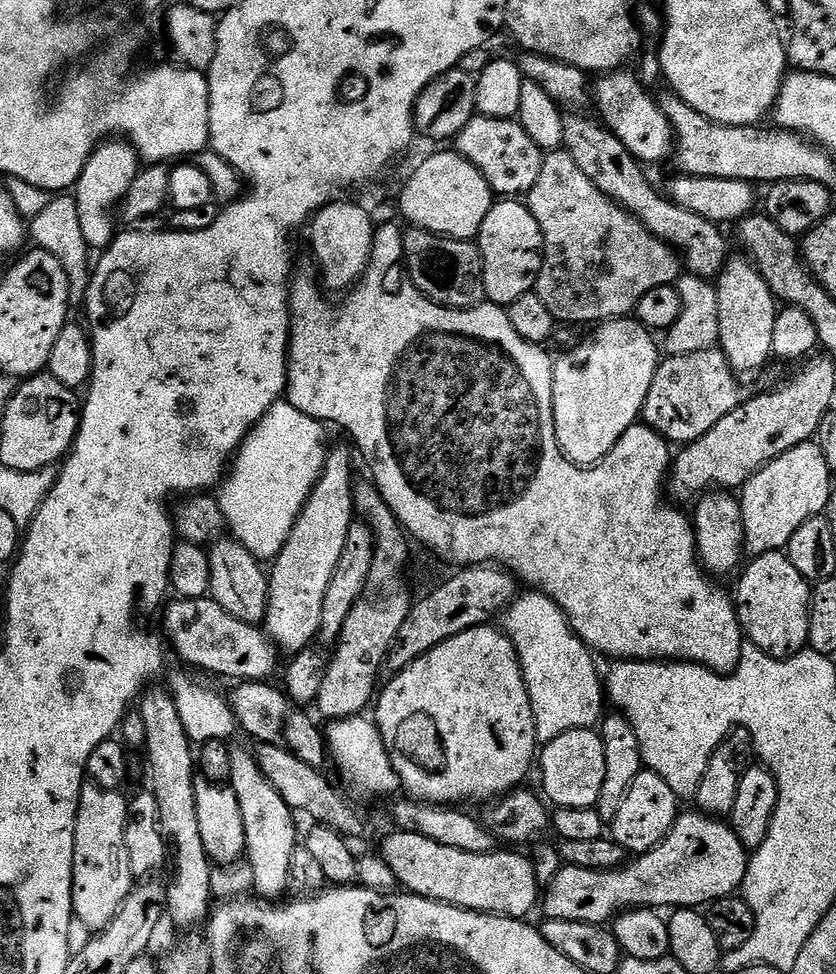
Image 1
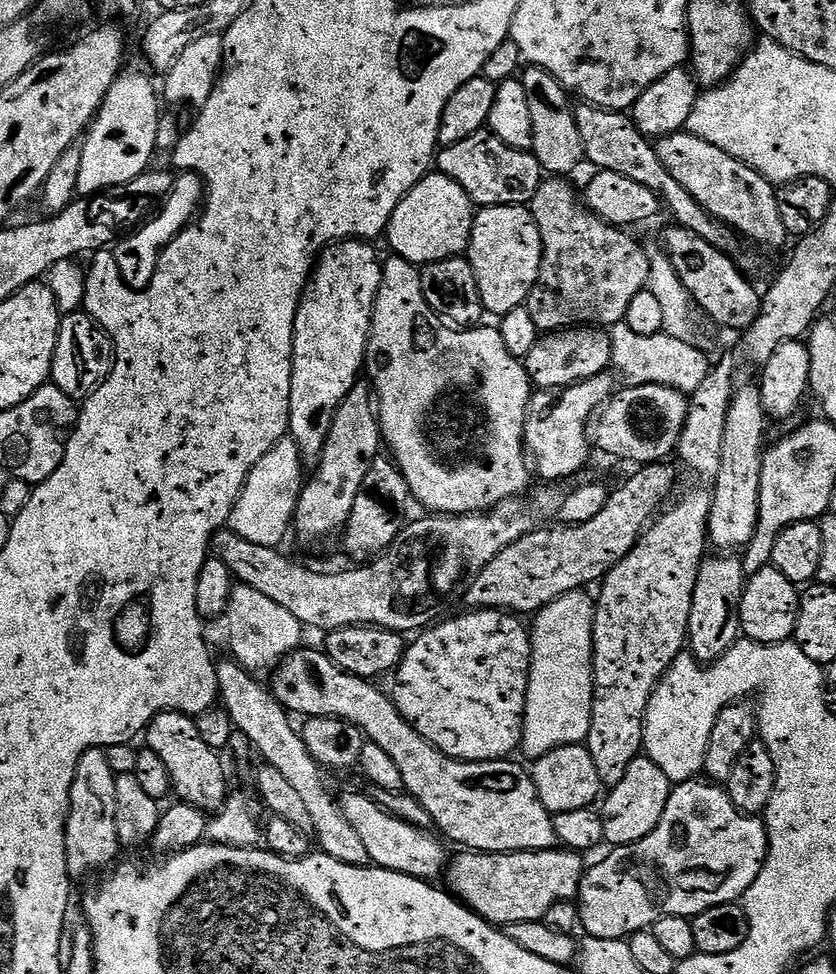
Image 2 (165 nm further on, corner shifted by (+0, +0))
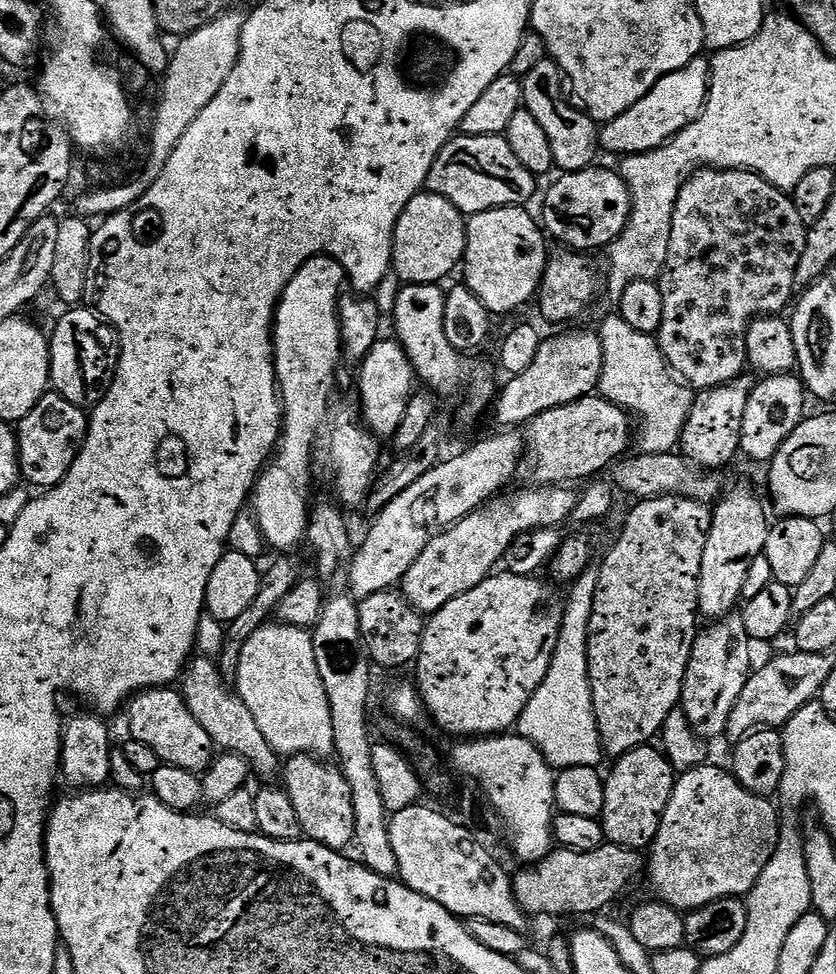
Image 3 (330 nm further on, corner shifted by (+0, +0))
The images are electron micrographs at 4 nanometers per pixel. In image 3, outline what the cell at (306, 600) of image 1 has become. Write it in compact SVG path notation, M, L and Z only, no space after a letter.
M381 338L364 355L363 360L359 361L358 368L360 368L360 412L365 420L363 423L373 436L392 438L401 425L402 418L405 417L406 406L410 405L418 384L410 358L399 340Z

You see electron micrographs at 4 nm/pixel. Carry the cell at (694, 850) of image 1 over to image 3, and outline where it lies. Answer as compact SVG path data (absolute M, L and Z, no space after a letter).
M705 762L688 771L681 771L676 777L675 786L672 788L670 802L662 814L662 822L658 826L658 834L652 839L650 845L652 860L650 856L646 864L647 875L652 875L652 888L656 891L653 892L655 899L659 900L661 904L669 904L671 908L691 910L706 906L710 902L714 902L723 896L735 896L737 898L747 897L748 893L752 891L753 886L758 882L760 872L766 870L766 862L770 862L770 858L774 854L774 850L780 841L782 821L780 821L779 814L776 813L777 805L775 803L772 805L772 803L773 801L767 796L755 796L752 792L747 792L745 788L737 782L736 777L732 775L727 767L719 768L716 764Z

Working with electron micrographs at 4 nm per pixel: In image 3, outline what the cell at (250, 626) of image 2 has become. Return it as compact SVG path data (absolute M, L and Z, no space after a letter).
M279 622L264 623L251 634L242 649L235 689L242 702L246 702L250 714L254 714L254 722L258 722L266 742L270 742L270 746L274 746L274 750L279 752L281 757L297 756L303 752L321 758L333 755L334 722L330 722L330 702L326 698L322 674L318 674L318 661L314 658L314 642L309 629Z

